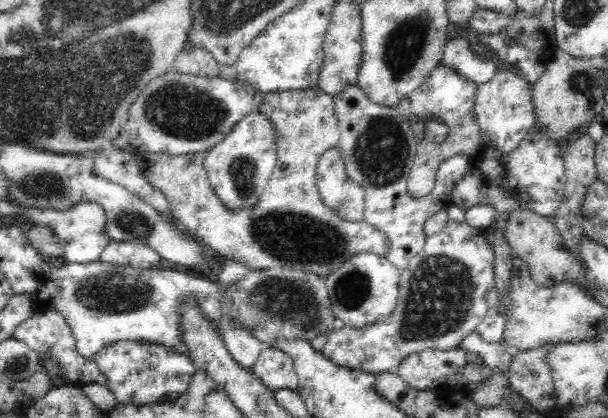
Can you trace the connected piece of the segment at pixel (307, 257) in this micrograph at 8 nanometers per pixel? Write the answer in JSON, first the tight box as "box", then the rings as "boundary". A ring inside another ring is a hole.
{"box":[138,87,390,278],"boundary":[[[318,87],[285,89],[263,94],[263,101],[258,110],[271,120],[271,126],[275,128],[276,156],[275,167],[269,177],[268,185],[252,208],[240,210],[223,208],[203,168],[205,152],[181,156],[150,154],[138,156],[147,181],[150,181],[154,189],[161,190],[166,196],[171,218],[199,243],[207,243],[215,254],[237,260],[251,270],[281,268],[303,271],[325,278],[332,271],[338,270],[342,263],[361,252],[374,253],[386,258],[390,241],[383,232],[364,219],[352,222],[339,217],[339,214],[323,203],[317,191],[315,175],[319,158],[327,152],[327,149],[336,147],[340,140],[334,98]]]}

